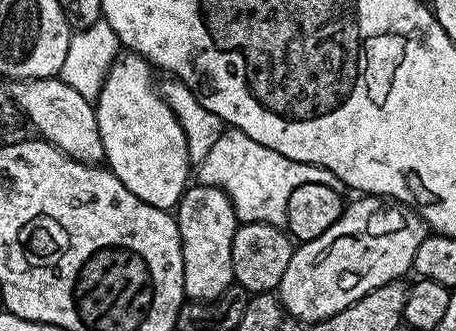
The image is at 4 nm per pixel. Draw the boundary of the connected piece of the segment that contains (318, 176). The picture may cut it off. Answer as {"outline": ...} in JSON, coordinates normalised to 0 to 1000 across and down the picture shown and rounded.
{"outline":[[[504,387],[487,402],[482,423],[458,453],[456,471],[432,492],[430,538],[441,559],[482,568],[509,604],[513,650],[524,674],[577,671],[599,683],[625,686],[632,592],[658,568],[658,556],[719,556],[739,565],[741,535],[713,514],[708,502],[667,495],[658,483],[632,483],[579,435],[561,435],[553,411]]]}

